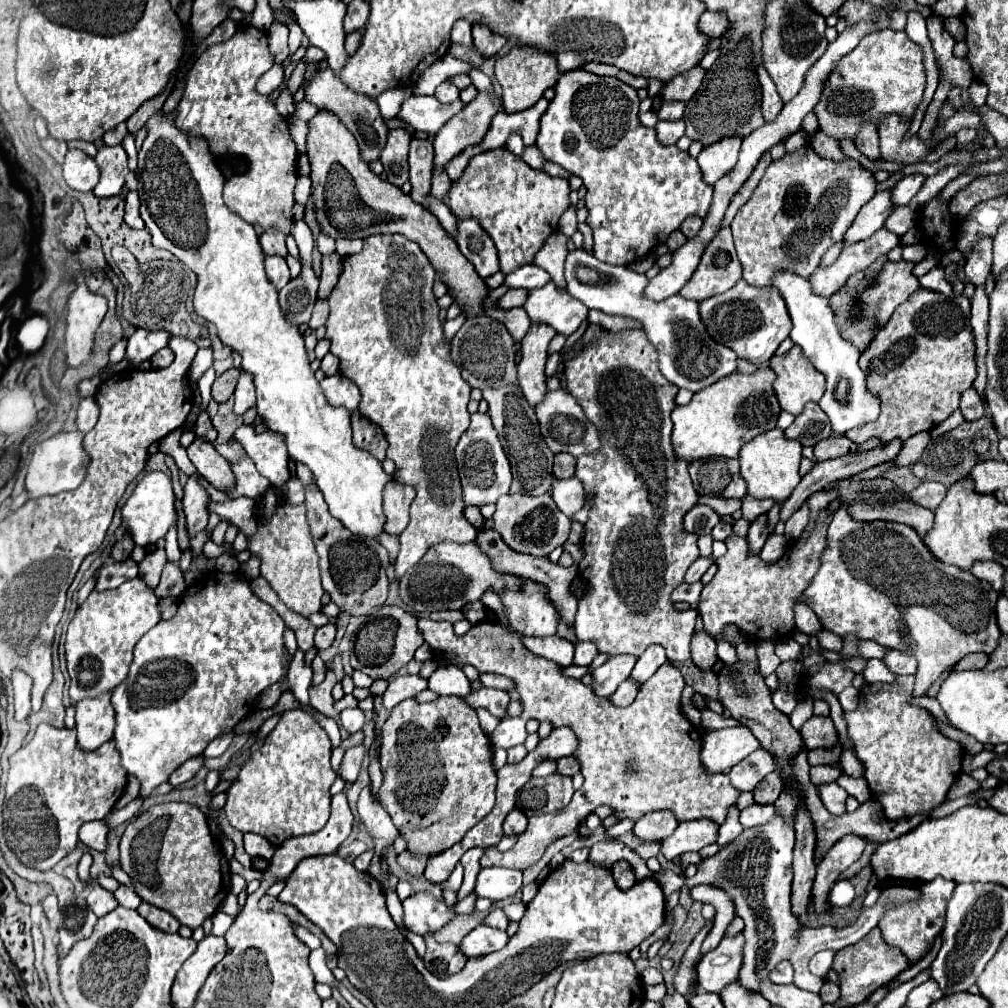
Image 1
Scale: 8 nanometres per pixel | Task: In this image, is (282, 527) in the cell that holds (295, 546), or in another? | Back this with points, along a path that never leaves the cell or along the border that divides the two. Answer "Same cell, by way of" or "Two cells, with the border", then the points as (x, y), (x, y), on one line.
Same cell, by way of (291, 535)

